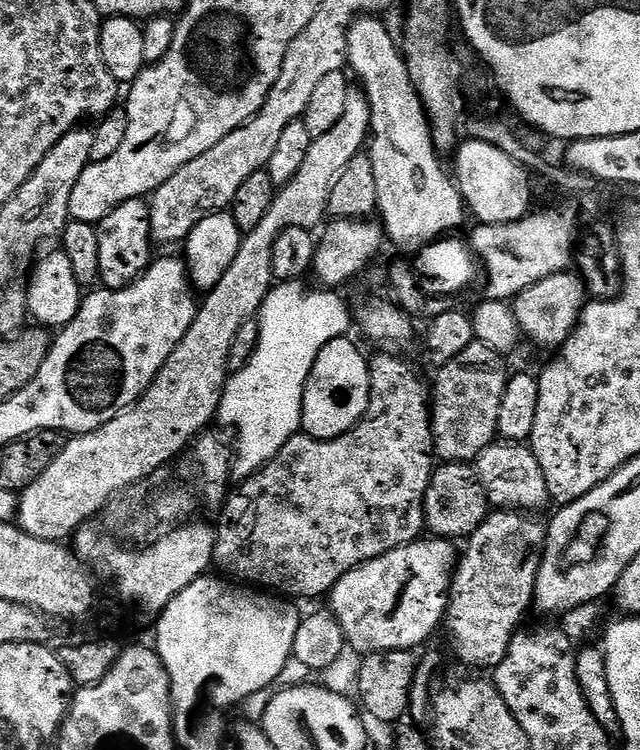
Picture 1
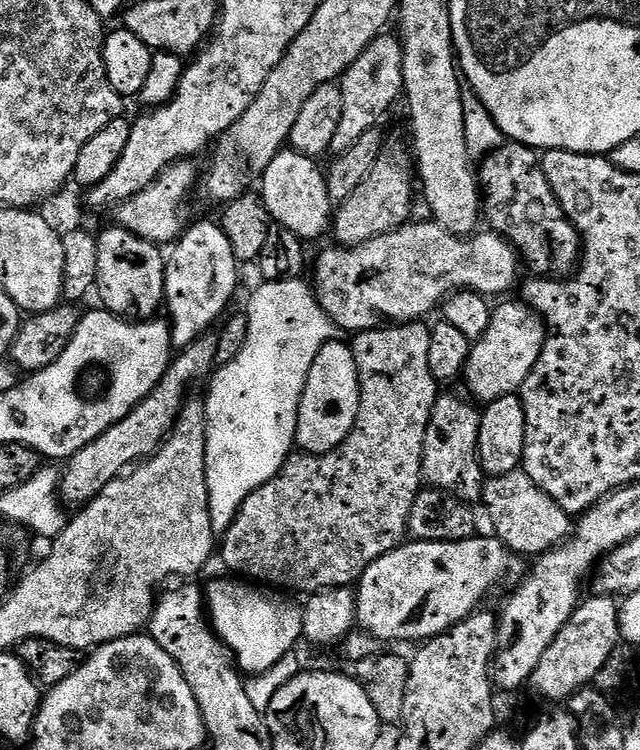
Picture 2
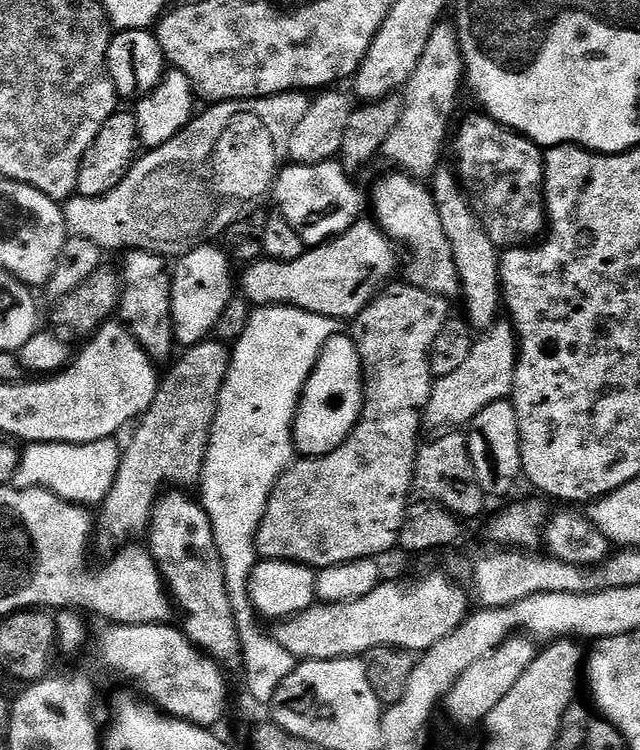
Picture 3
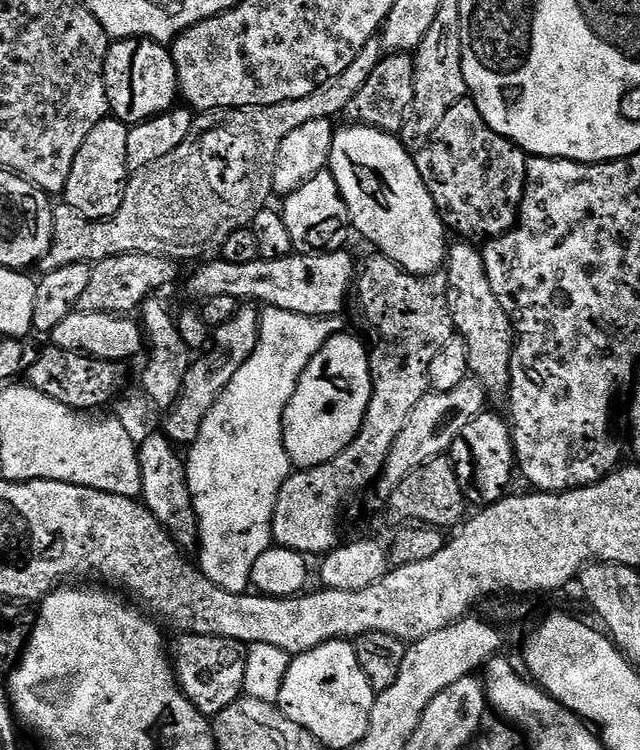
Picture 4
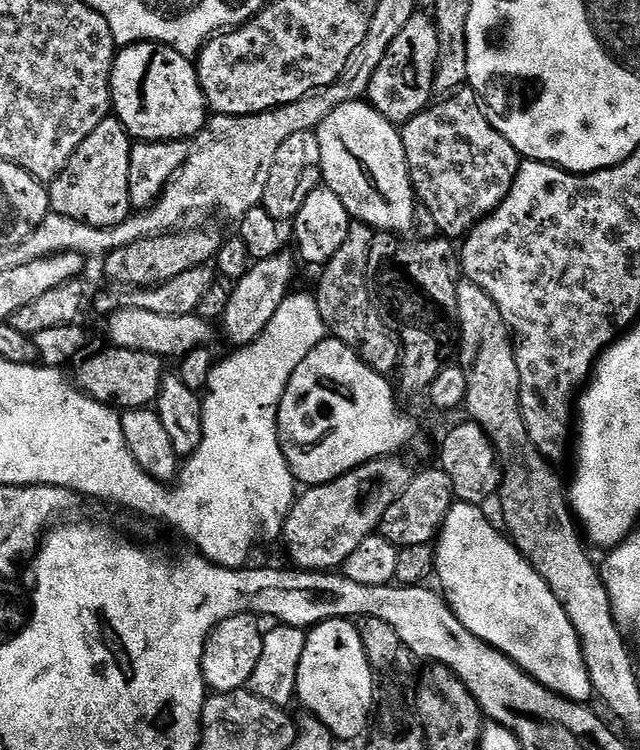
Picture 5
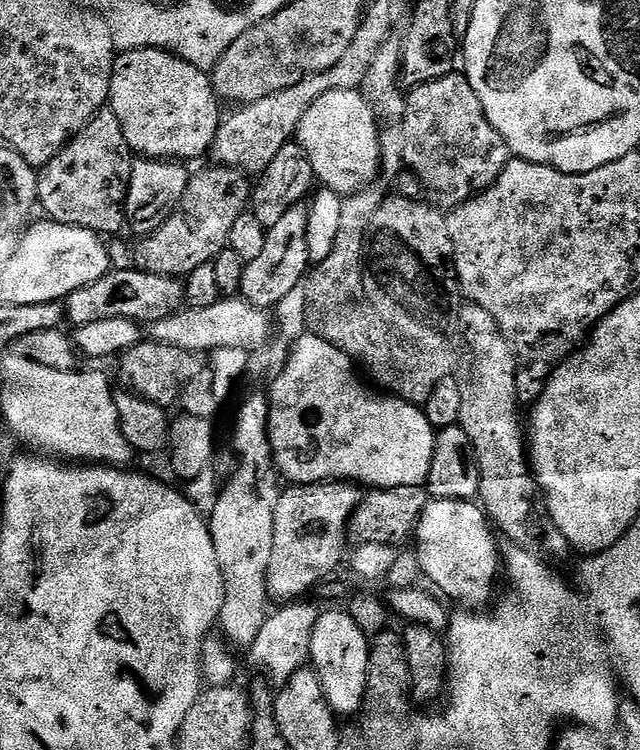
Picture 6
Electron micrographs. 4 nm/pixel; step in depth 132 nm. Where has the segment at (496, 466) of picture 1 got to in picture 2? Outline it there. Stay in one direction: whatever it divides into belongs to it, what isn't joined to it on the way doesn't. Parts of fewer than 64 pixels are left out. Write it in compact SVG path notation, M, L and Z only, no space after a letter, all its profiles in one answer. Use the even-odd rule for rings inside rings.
M521 469L489 477L484 483L481 499L488 510L496 538L503 541L516 555L528 554L530 558L537 557L561 544L571 535L571 515L562 510L552 497Z

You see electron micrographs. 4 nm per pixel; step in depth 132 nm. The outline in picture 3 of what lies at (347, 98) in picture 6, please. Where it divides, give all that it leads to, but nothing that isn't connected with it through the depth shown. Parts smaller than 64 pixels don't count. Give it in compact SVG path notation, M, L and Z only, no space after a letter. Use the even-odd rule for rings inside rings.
M390 172L374 188L373 217L383 234L393 243L410 248L413 254L412 266L406 270L405 281L415 288L452 300L460 293L460 279L457 267L454 266L453 251L450 250L431 191L421 184L421 181L405 173Z

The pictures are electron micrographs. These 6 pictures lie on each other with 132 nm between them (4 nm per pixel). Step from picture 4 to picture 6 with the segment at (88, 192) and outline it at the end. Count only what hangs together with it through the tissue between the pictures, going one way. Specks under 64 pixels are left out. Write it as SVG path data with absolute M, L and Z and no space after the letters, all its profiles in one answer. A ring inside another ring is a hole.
M106 106L36 177L36 198L43 215L49 220L78 226L109 238L126 224L124 203L128 197L134 153L122 134L122 126Z

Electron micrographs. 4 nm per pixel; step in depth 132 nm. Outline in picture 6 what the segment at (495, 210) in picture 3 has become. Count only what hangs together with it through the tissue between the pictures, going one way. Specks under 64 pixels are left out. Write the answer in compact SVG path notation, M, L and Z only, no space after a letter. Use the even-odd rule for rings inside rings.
M467 75L443 76L411 89L406 99L406 118L402 122L402 135L406 141L404 166L420 180L425 193L433 192L436 195L435 203L441 209L457 208L459 204L465 204L470 198L494 186L498 174L502 174L510 159L508 143L486 118L486 110L482 110L482 102L478 102L478 94L474 94L474 86L470 86Z

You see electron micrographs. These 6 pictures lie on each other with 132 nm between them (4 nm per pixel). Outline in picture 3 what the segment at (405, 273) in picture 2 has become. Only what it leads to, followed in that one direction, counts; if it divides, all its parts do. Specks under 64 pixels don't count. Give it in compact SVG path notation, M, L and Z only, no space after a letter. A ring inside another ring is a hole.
M361 218L350 230L346 230L336 239L327 244L317 244L309 247L302 258L294 258L294 262L282 262L261 258L249 263L244 277L239 277L238 288L243 299L253 306L287 306L301 308L319 316L328 316L331 320L351 321L368 305L376 293L381 291L393 279L392 271L396 268L396 256L392 253L394 244L383 234L371 219Z

